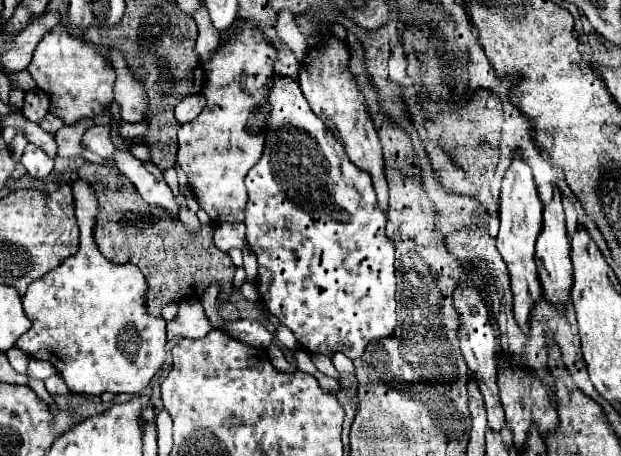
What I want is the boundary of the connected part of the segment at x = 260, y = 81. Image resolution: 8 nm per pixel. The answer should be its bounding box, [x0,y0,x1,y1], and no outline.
[176,18,276,222]

